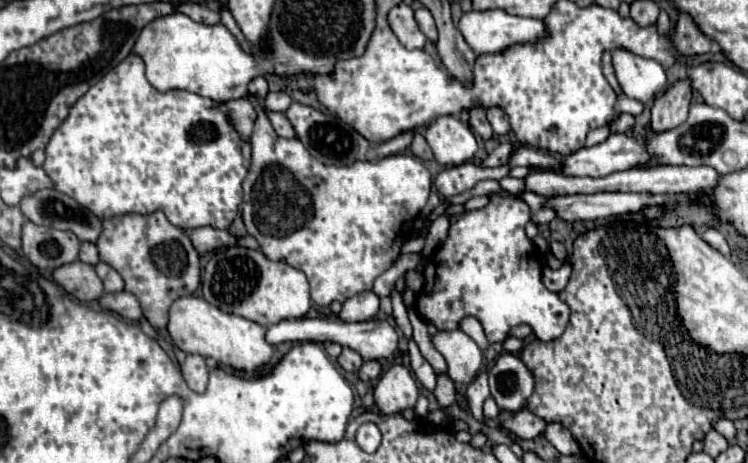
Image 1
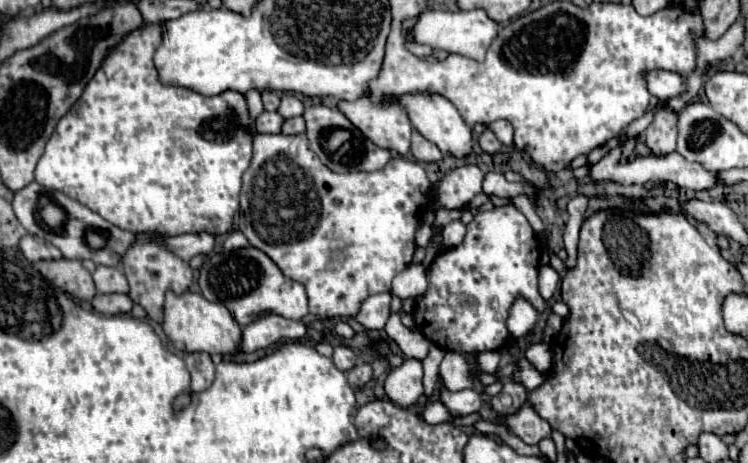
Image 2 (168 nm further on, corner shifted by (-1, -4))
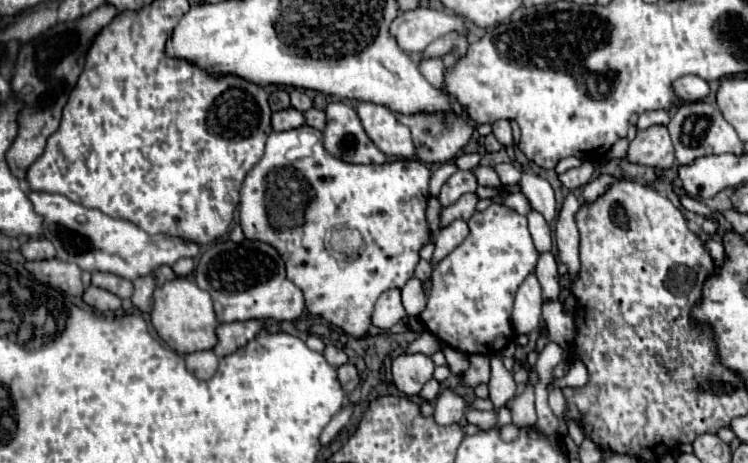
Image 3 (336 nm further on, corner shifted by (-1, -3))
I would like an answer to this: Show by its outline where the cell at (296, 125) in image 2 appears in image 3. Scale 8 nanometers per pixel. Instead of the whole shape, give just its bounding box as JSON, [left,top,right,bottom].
[306,109,326,131]

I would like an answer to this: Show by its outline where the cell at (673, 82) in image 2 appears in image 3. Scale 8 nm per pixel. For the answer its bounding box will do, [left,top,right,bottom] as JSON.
[674,75,710,103]

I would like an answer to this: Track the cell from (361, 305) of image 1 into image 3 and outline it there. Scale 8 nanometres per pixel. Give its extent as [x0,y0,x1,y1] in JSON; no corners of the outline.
[372,289,406,329]

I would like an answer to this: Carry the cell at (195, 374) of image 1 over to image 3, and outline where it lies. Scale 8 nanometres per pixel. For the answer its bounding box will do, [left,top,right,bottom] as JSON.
[186,351,218,379]

